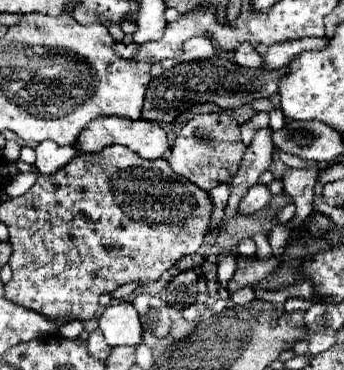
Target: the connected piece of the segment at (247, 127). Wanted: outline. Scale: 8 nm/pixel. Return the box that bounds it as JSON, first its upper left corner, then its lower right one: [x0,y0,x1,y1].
[240,111,266,145]

